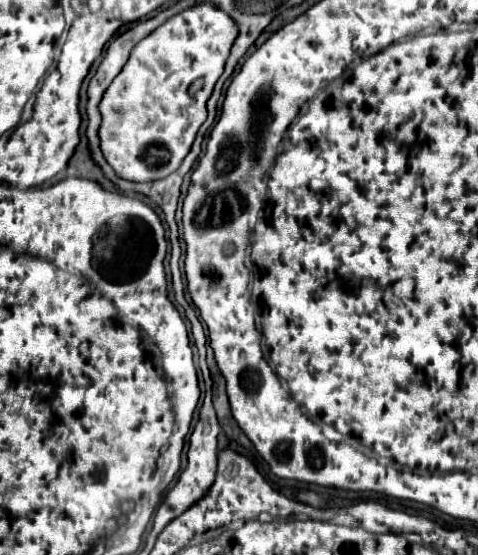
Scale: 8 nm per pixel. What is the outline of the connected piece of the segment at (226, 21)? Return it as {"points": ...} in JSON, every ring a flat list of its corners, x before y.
{"points":[[200,3,168,19,158,27,158,31,152,31,132,49,128,63,110,83,100,101,100,147,118,177,138,183,156,181,168,177,180,167,182,159,194,143,200,125,206,121,206,101,214,89,214,83,222,75,236,35,236,23,224,11,212,7,210,3]]}

